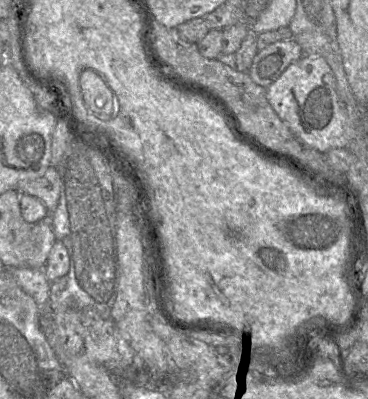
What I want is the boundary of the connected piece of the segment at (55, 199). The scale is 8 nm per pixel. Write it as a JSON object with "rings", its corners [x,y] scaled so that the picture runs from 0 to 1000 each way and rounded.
{"rings":[[[136,416],[103,449],[54,456],[46,479],[103,496],[128,519],[133,536],[144,534],[158,516],[166,484],[166,454],[152,419]]]}

